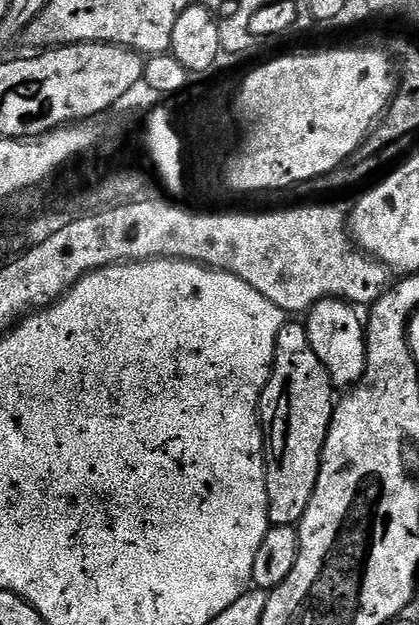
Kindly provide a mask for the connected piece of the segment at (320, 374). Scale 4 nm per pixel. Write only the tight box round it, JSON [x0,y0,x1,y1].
[260,321,336,527]

